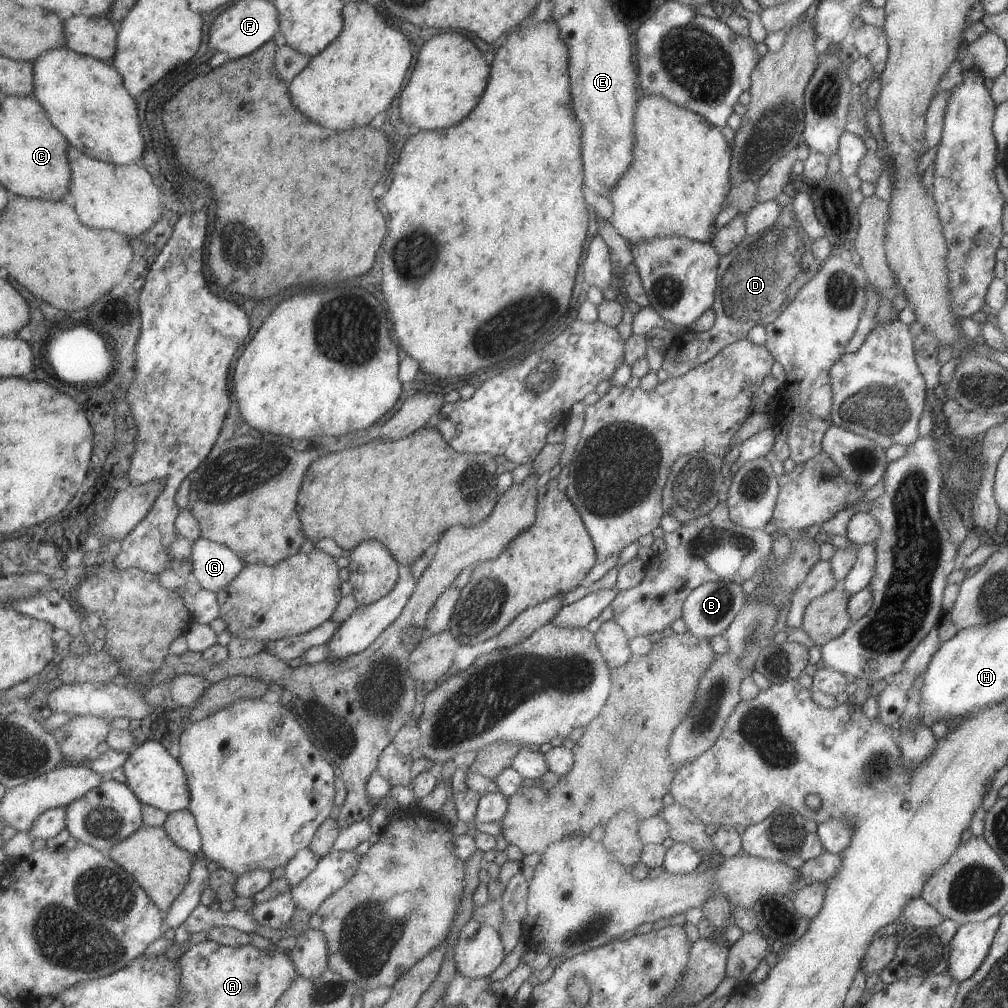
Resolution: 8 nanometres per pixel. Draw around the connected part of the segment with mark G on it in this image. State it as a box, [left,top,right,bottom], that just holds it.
[192,536,246,594]

